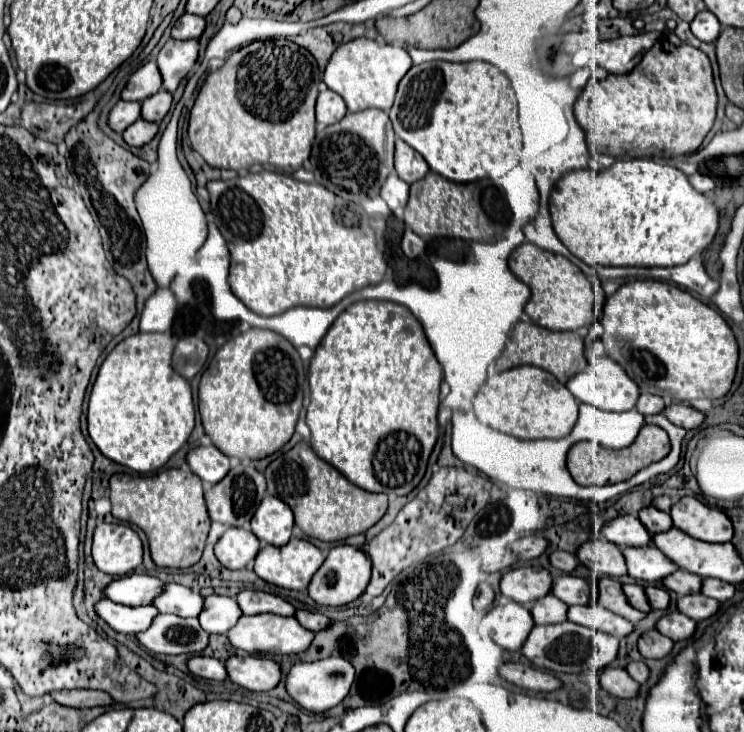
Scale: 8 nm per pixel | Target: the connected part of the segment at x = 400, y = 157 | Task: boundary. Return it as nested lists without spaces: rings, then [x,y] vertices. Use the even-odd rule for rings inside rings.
[[[400,138],[396,140],[394,168],[396,168],[396,174],[408,184],[420,180],[430,170],[428,164],[424,164],[424,158],[414,148],[408,148],[408,144],[404,144],[404,140]]]

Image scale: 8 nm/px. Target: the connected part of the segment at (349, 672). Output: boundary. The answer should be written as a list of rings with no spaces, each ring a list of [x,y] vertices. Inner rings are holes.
[[[330,656],[316,662],[296,662],[286,674],[286,692],[308,712],[326,712],[338,706],[354,682],[354,668],[340,656]]]

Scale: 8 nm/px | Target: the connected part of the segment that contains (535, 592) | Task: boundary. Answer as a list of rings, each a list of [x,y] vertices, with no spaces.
[[[524,566],[508,570],[500,580],[500,592],[514,602],[530,604],[546,596],[552,588],[552,576],[540,566]]]

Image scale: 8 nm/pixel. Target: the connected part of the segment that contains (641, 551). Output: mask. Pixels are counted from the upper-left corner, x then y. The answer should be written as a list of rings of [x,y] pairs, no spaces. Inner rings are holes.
[[[654,544],[650,546],[626,546],[622,548],[626,558],[628,576],[642,582],[660,582],[664,576],[678,570],[674,562],[670,562]]]

